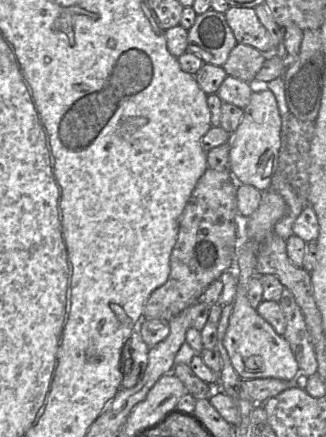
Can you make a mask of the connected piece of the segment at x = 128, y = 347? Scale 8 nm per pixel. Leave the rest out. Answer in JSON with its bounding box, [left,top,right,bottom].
[121,331,149,389]

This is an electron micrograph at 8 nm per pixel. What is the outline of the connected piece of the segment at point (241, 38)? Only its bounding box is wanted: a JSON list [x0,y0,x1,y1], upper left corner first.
[224,7,272,55]

